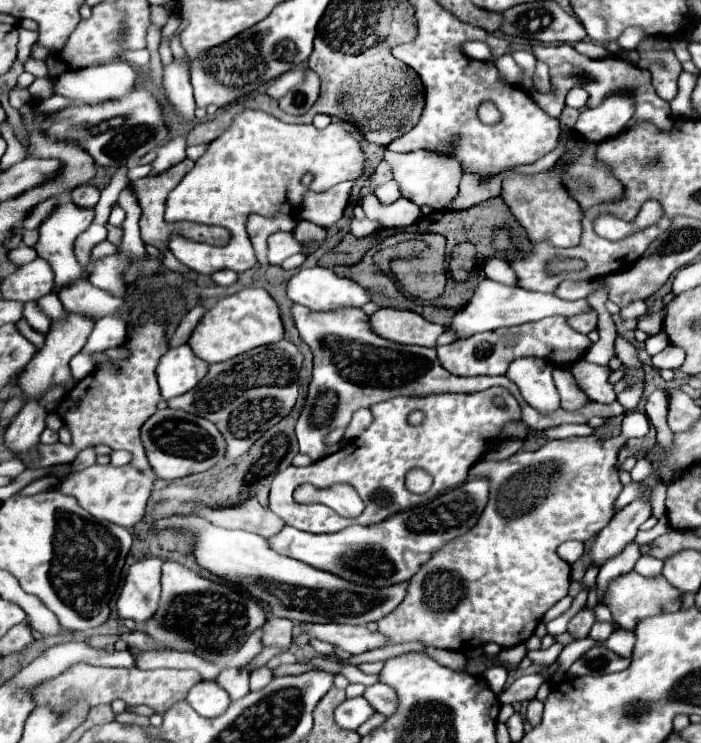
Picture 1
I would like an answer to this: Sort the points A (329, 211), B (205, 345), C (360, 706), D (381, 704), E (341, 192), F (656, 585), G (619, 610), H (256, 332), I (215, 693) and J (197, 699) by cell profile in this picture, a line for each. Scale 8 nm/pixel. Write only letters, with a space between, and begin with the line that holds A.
A E
B H
C
D
F G
I J

